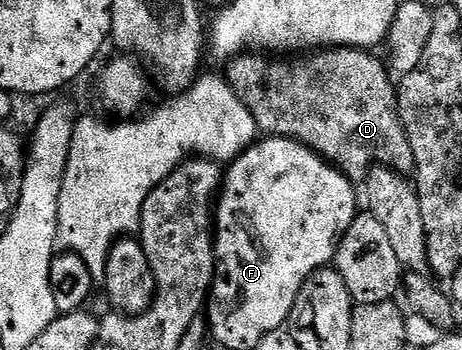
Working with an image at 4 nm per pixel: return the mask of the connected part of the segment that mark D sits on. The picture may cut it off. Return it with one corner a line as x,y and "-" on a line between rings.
332,47
318,49
301,57
286,58
267,57
262,53
243,53
233,56
228,66
230,68
224,71
224,78
236,97
244,101
263,136
294,139
297,143
302,143
352,181
365,179
375,165
388,167
399,173
414,171
412,145
408,145
404,125
398,116
395,80
385,62
379,56
377,59
369,50

